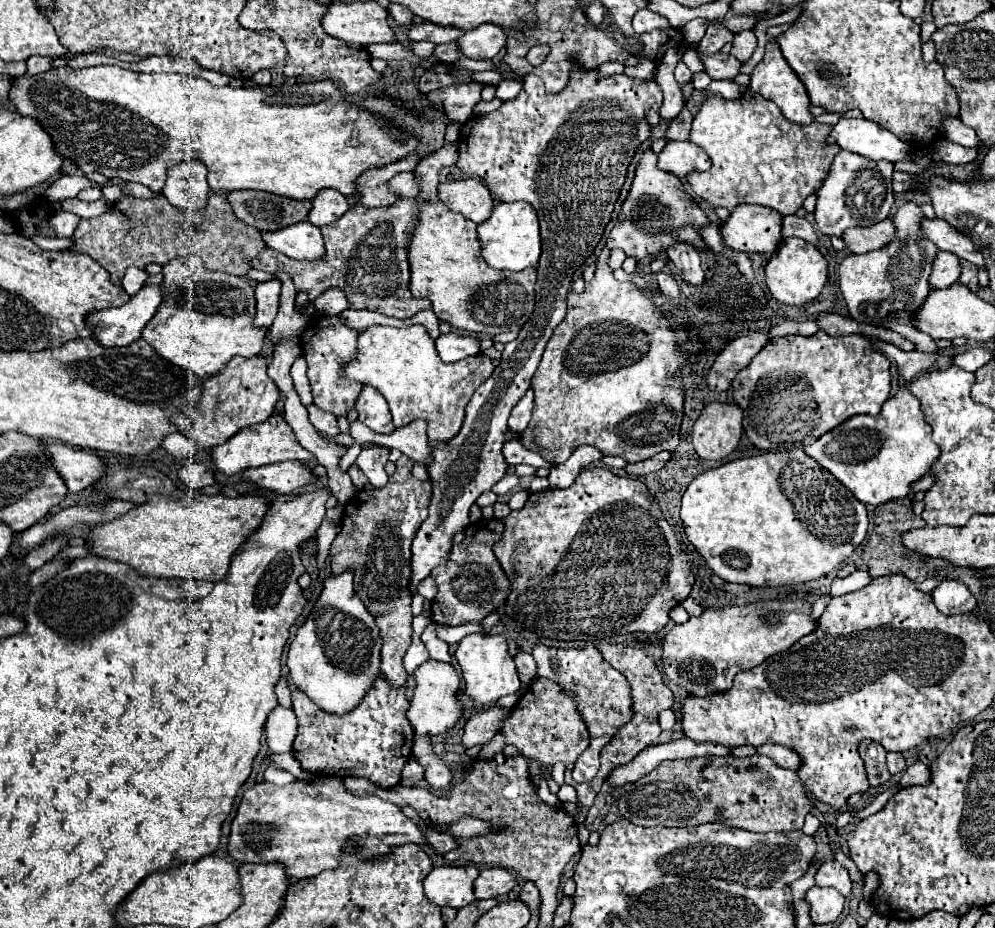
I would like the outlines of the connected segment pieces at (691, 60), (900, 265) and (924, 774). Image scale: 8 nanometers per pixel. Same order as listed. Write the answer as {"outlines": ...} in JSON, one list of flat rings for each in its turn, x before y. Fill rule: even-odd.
{"outlines":[[[685,49,685,53,683,53,683,63,691,69,691,73,699,73,699,71,703,71,701,59,697,57,697,51,693,51,693,49]],[[915,203,901,205,891,219,897,231,895,241,873,253,845,257,839,267,839,289,847,301,849,315,855,321,897,331,913,341,917,351,937,353,939,347,935,341,929,335,919,333,911,323,929,293,929,271,933,267,933,255,937,255,937,247,921,235,923,217,923,211]],[[917,761,917,763,909,765,909,767,905,769,905,773,901,775,901,781,899,781,899,785,901,785,901,787,927,785,927,783,929,783,929,769,927,769,921,761]]]}

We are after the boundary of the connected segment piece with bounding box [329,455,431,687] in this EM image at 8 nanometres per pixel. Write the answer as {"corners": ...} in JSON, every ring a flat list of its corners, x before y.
{"corners":[[401,455,397,471,383,489,357,491,345,505,343,531,331,543,331,573,339,575,351,567,355,573,355,593,367,611,377,617,381,631,381,673,385,679,401,687,407,681,403,655,411,645,411,541,419,525,427,519,427,497,431,497,431,481,419,481,411,475,411,459]]}

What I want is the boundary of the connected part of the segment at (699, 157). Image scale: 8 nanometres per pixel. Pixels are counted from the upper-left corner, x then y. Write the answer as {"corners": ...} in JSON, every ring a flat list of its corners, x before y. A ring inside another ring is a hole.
{"corners":[[671,141,659,153,659,167,683,179,689,171,705,171,711,167,709,155,693,141]]}

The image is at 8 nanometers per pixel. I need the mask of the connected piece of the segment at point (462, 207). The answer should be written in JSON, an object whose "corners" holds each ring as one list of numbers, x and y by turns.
{"corners":[[461,179,461,181,453,181,453,183,441,183,439,197,449,209,469,217,475,223,487,221,493,213,491,191,485,183,481,183,477,179]]}

